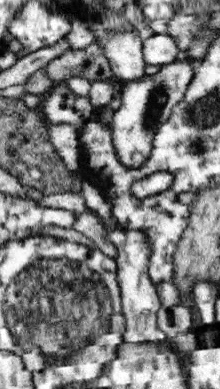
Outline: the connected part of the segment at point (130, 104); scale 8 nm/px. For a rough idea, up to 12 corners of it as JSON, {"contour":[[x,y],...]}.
{"contour":[[179,59],[123,83],[110,125],[123,170],[149,161],[155,134],[191,81]]}

